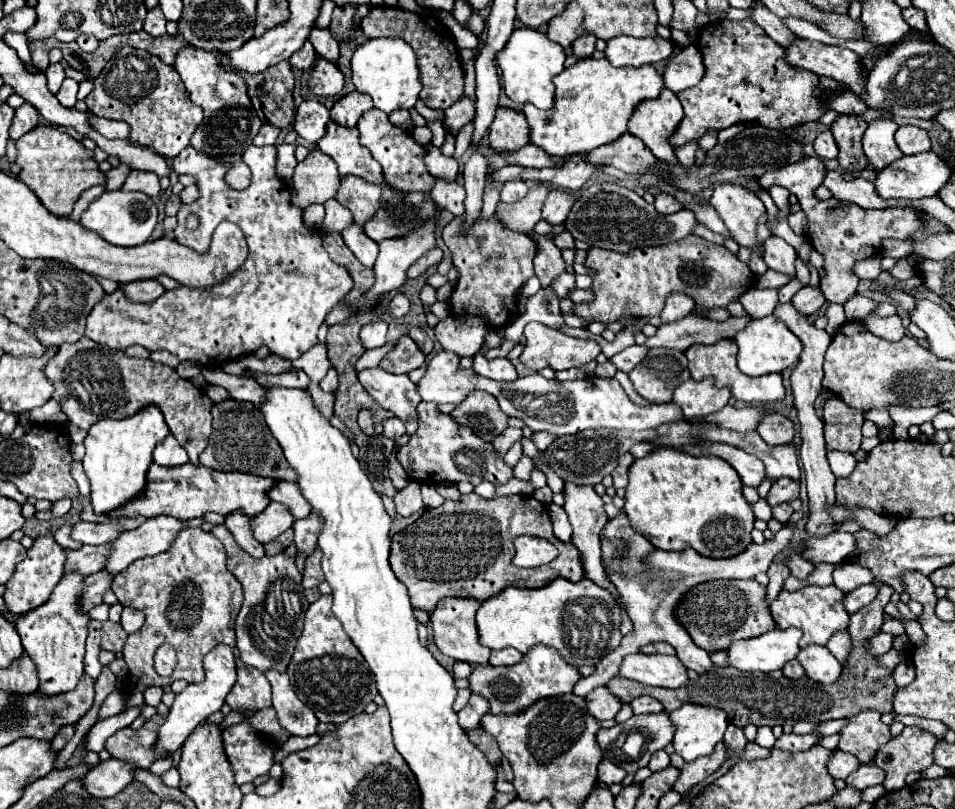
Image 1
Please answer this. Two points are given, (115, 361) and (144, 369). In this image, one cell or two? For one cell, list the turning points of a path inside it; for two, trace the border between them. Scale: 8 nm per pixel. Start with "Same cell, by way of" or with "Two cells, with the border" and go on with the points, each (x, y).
Same cell, by way of (130, 365)

